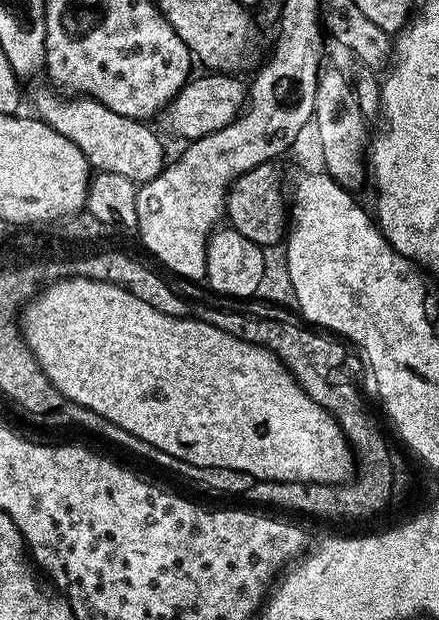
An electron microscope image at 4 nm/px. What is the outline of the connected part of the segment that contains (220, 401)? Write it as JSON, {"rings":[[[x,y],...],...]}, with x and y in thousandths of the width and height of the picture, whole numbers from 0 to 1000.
{"rings":[[[157,445],[153,450],[125,452],[91,468],[50,497],[52,552],[75,568],[91,585],[103,610],[137,631],[148,647],[214,661],[214,668],[239,671],[260,687],[292,695],[321,708],[326,716],[355,723],[364,732],[392,735],[444,753],[513,753],[517,758],[558,760],[576,768],[583,777],[631,774],[633,777],[688,777],[690,781],[790,781],[804,773],[815,755],[815,744],[804,723],[772,681],[733,653],[715,645],[658,600],[645,585],[615,563],[579,556],[538,545],[533,539],[478,524],[465,516],[435,508],[390,510],[374,506],[339,489],[308,477],[292,466],[246,453],[219,453],[182,445]]]}

